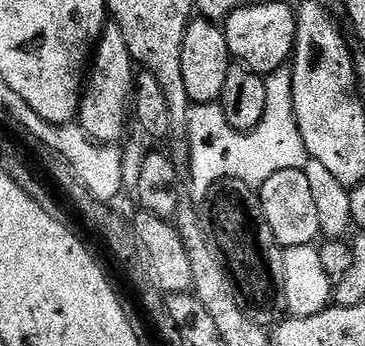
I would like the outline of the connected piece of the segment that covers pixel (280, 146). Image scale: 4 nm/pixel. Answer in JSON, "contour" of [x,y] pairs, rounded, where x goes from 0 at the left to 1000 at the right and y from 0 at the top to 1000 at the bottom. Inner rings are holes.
{"contour":[[[775,194],[726,225],[729,295],[723,338],[690,379],[660,384],[614,344],[605,301],[521,306],[521,341],[510,382],[521,410],[521,535],[542,575],[589,529],[614,517],[647,517],[688,540],[715,540],[756,494],[836,491],[849,439],[833,425],[833,402],[816,376],[800,309],[800,217]]]}

